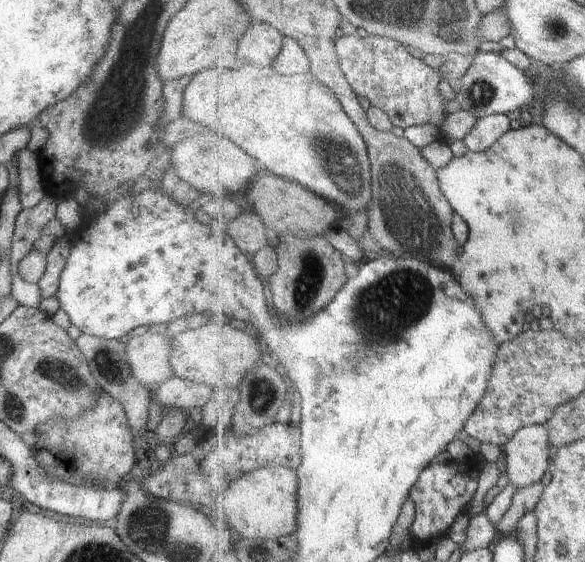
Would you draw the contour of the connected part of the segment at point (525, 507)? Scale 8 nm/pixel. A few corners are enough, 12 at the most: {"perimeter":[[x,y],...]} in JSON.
{"perimeter":[[546,482],[519,489],[497,528],[510,535],[527,512],[534,512]]}

